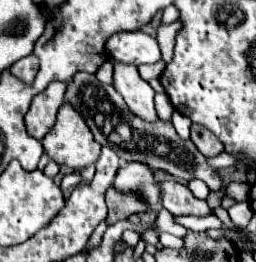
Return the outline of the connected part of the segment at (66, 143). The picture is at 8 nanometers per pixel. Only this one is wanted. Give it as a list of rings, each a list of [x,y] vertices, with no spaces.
[[[64,103],[58,109],[58,119],[52,131],[42,139],[44,151],[58,165],[82,169],[100,157],[100,143],[94,141],[92,131],[86,127],[82,115]]]

